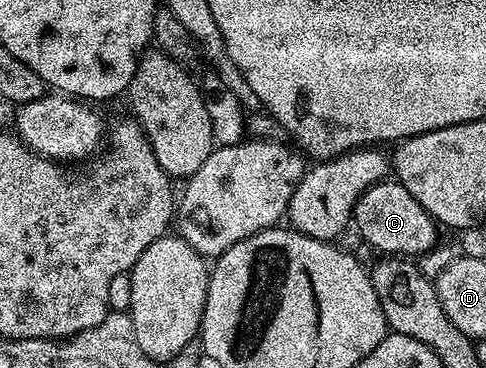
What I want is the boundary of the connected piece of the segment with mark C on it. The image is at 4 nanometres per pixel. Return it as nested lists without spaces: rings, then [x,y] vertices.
[[[396,180],[379,181],[367,188],[356,201],[353,222],[364,240],[387,256],[415,258],[431,251],[438,243],[436,221]]]

